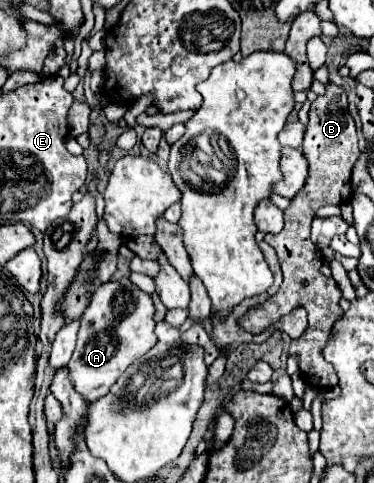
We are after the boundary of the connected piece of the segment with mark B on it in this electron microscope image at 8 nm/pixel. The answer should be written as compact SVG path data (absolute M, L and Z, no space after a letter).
M326 86L326 94L318 96L316 102L312 102L310 108L310 122L306 124L304 132L304 144L302 154L308 160L308 182L304 184L304 190L296 194L296 198L290 200L290 206L284 210L286 224L280 234L266 234L264 240L276 250L282 272L284 272L284 284L280 290L266 298L266 302L250 308L242 320L238 322L246 332L262 332L268 328L274 320L278 320L288 310L294 310L296 306L304 306L308 310L308 322L310 326L306 332L292 340L288 348L288 356L298 356L300 372L308 378L310 386L316 390L328 390L338 384L336 372L332 364L328 364L322 358L320 346L324 346L332 324L342 316L342 310L338 306L338 300L342 298L342 292L336 288L332 278L326 278L320 274L322 266L322 254L316 248L316 244L310 240L310 222L316 216L316 210L326 204L342 204L350 200L352 196L352 168L358 160L358 140L356 140L356 128L354 120L348 112L348 100L340 86Z

